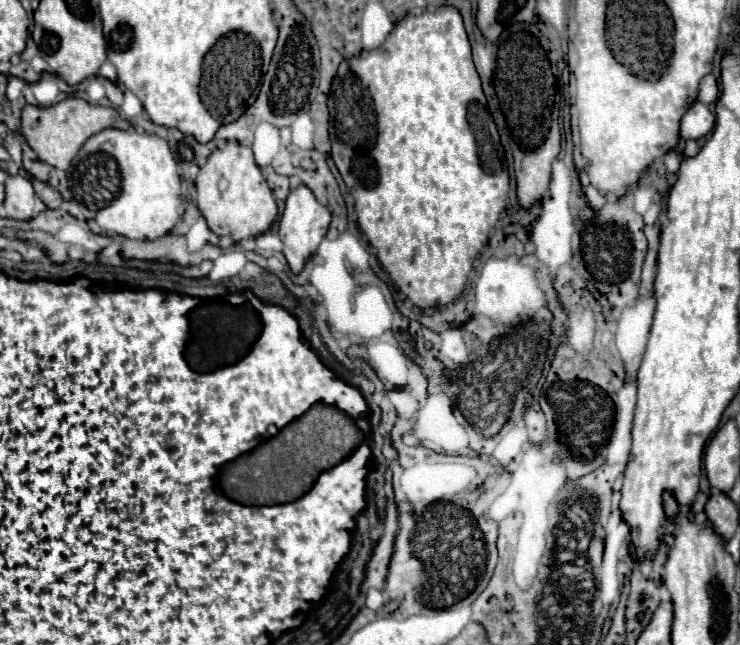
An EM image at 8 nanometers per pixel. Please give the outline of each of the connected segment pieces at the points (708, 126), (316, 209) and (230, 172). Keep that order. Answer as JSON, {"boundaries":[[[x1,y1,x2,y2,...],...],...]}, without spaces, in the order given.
{"boundaries":[[[695,102,681,120,681,136,683,138,703,138,707,136,715,126,715,116,707,106,701,102]],[[299,184,297,188,293,188,287,196,287,202,285,202,285,210,283,210,283,216,281,216,281,222,279,222,279,236,285,244,283,248,283,254,291,266,291,270,295,274,301,272,305,260,317,252,321,240,325,238,327,234,327,228,329,228,329,222,331,222,331,214,329,210,319,204,313,196,313,192,305,186,305,184]],[[227,144,225,148,217,148,207,158,205,166,199,168,195,178,197,186,197,206,207,220,207,226,217,236,233,236,235,242,259,236,267,232,277,216,277,202,261,176,259,166,255,164,253,152,243,144]]]}

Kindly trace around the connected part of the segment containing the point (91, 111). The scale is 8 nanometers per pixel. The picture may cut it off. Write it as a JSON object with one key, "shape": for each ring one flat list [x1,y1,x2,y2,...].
{"shape":[[65,98,49,108,39,106,23,106,21,110,21,130,27,136,29,146,35,150,37,158,41,162,47,162,59,170,67,170,79,148,85,144,85,140,105,128,121,128,127,130,129,122,121,120,119,112,115,108,105,108,97,104,89,104,81,98]]}

